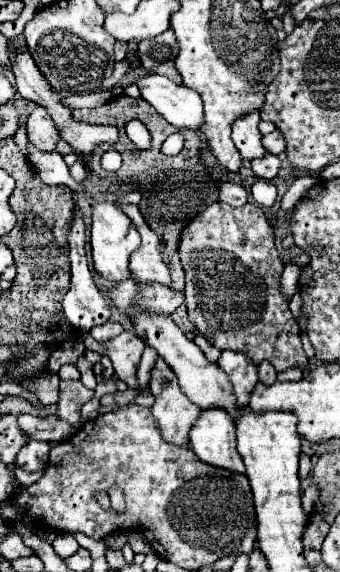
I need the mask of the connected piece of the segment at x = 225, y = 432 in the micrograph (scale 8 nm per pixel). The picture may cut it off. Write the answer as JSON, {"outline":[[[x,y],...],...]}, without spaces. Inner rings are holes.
{"outline":[[[203,410],[191,430],[189,444],[201,462],[245,474],[241,454],[237,452],[235,422],[225,410]]]}

